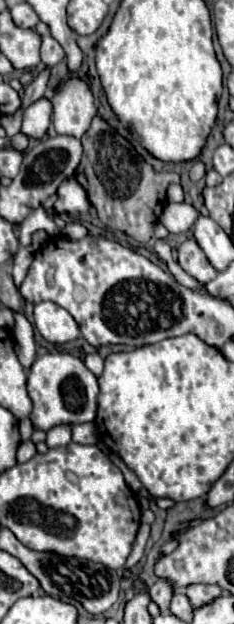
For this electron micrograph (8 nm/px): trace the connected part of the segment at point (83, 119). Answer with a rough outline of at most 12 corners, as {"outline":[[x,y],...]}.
{"outline":[[65,77],[51,99],[59,135],[83,137],[97,105],[89,83]]}

